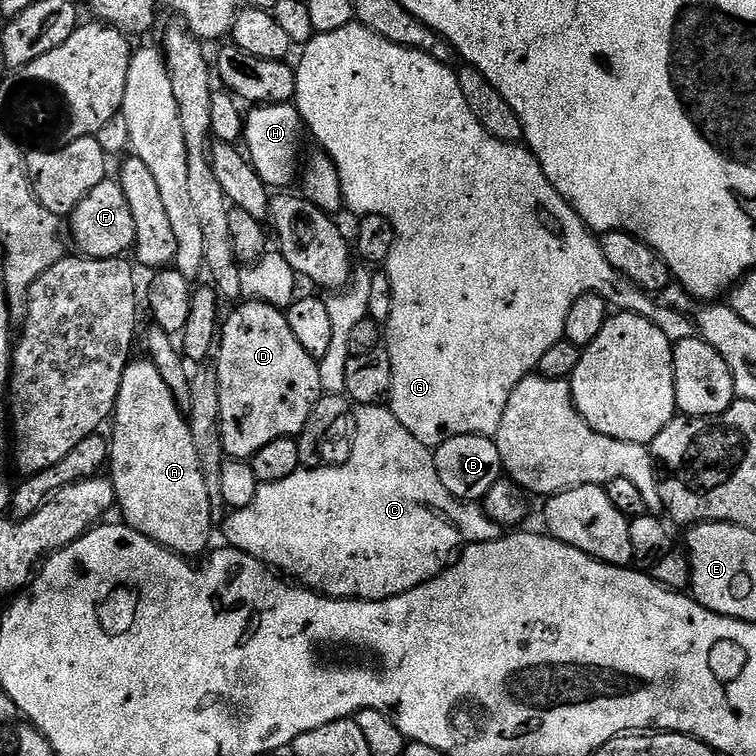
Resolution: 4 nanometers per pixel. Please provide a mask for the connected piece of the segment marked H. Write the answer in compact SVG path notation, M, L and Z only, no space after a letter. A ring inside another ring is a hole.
M295 103L262 104L251 109L248 121L244 124L244 144L254 170L262 178L262 182L272 190L284 190L292 179L298 176L300 156L300 132L302 121L300 111ZM296 159L297 164L296 164ZM296 176L296 177L295 177Z

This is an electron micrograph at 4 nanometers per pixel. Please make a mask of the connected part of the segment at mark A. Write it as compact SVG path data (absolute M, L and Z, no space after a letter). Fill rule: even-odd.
M149 358L133 359L126 366L124 377L122 378L122 386L118 390L118 398L116 399L116 411L110 420L110 429L112 428L112 436L110 435L110 479L114 486L114 494L118 505L118 512L121 512L123 523L128 527L138 530L138 534L142 534L146 538L150 538L155 544L161 544L162 547L168 548L171 552L178 553L179 556L185 558L200 558L209 551L208 543L212 540L212 531L214 525L211 520L210 497L206 492L206 481L203 478L202 468L199 466L197 451L194 448L194 437L191 433L191 426L186 419L185 413L180 412L179 406L175 404L174 394L166 386L165 379L158 374L158 369L154 366L154 362Z

